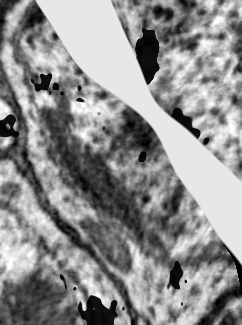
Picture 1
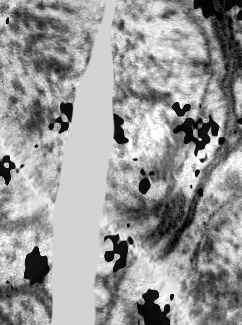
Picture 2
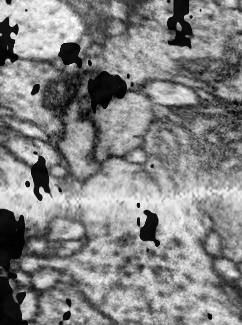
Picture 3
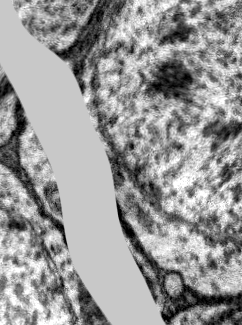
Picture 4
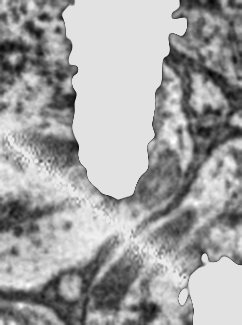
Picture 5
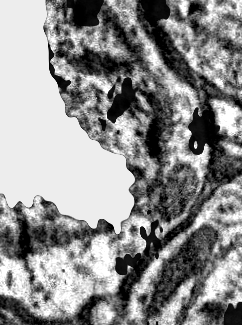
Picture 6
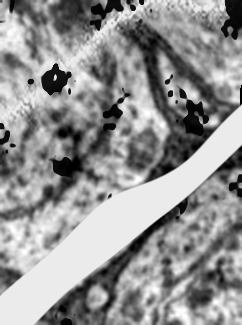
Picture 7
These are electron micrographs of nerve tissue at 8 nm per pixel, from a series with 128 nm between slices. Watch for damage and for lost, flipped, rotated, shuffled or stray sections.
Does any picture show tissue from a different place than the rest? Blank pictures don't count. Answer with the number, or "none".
3

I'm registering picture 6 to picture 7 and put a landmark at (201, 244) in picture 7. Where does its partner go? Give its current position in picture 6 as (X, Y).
(215, 260)

